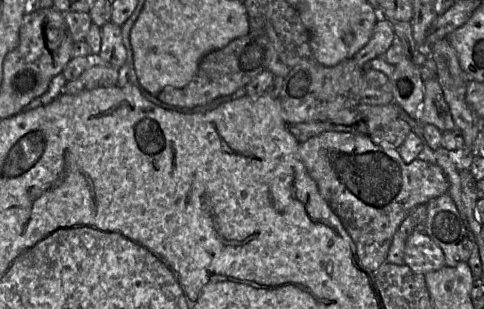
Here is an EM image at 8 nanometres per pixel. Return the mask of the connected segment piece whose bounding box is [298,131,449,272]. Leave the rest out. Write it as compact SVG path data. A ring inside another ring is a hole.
M324 131L299 143L299 157L322 197L334 210L355 243L360 264L370 272L387 260L393 237L410 211L448 192L449 183L442 169L420 158L405 163L397 149L385 149L373 143L368 135L351 132Z

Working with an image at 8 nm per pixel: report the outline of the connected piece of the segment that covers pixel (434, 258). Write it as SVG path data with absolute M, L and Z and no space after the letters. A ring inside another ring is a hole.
M417 230L405 240L403 259L413 272L424 275L446 265L442 249L424 232Z

